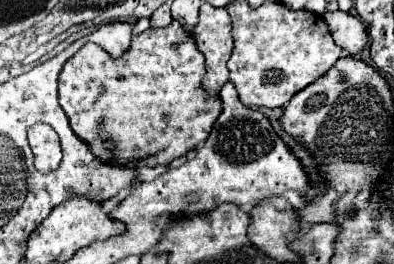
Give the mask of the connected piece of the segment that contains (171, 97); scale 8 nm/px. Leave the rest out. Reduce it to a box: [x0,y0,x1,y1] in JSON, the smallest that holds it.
[60,20,222,168]

